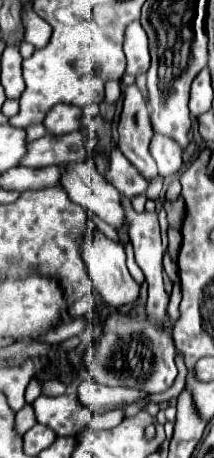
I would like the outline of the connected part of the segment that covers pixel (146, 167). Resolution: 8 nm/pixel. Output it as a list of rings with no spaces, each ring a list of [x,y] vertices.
[[[128,85],[122,95],[124,103],[118,121],[118,149],[146,179],[152,179],[158,175],[158,169],[148,151],[154,131],[150,127],[146,101],[136,85]]]

